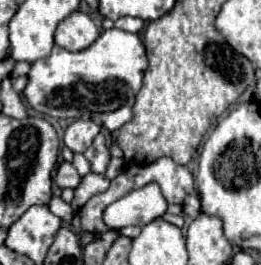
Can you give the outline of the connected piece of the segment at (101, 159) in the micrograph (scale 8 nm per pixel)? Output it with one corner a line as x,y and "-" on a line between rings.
99,134
99,136
93,140
91,148
87,148
87,152
85,152
85,158
87,158
89,164
91,164
91,172
95,172
95,174
105,174
111,156
109,156
109,148
107,148
107,144
105,144
103,134

